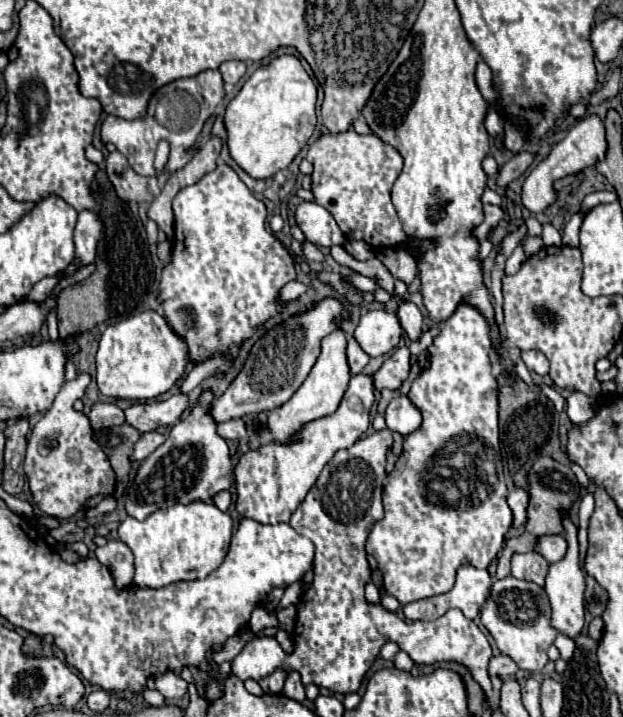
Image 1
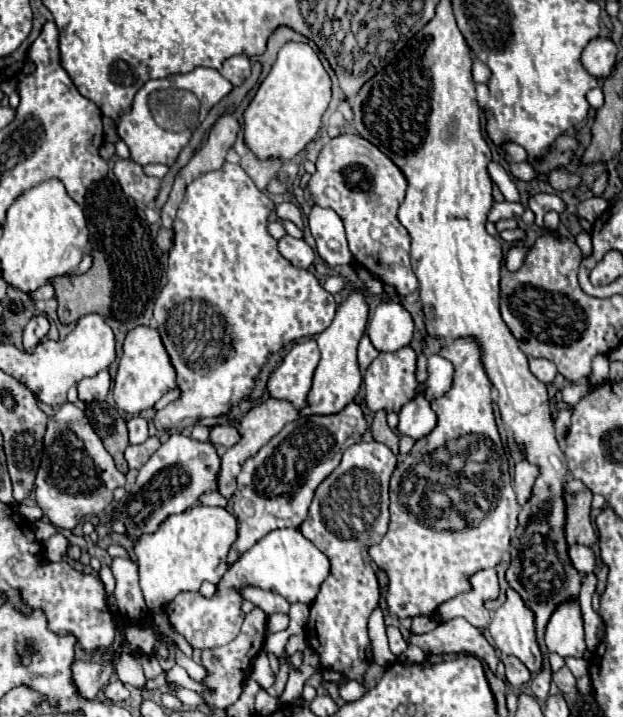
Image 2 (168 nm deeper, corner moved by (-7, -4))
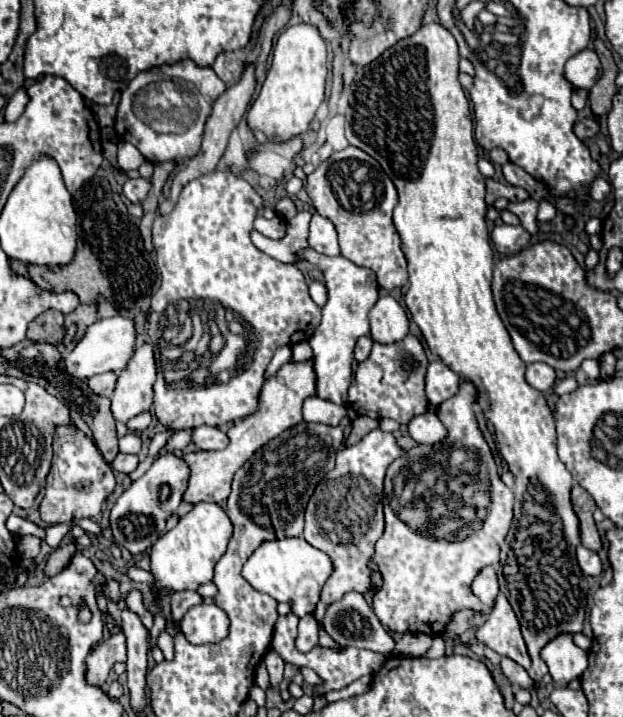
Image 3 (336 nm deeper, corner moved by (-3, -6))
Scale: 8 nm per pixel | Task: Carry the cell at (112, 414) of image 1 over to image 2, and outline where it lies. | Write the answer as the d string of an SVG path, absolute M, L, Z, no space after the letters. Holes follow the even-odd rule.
M135 416L127 424L129 424L129 432L131 432L131 444L143 444L149 438L149 434L147 434L147 422L143 418Z

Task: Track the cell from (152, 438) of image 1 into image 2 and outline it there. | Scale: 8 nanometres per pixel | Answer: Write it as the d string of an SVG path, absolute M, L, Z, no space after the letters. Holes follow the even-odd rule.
M149 438L145 440L143 444L137 444L137 446L129 446L127 452L125 452L125 460L129 464L129 468L135 468L139 470L149 458L153 452L157 452L157 448L161 446L161 442L157 438Z

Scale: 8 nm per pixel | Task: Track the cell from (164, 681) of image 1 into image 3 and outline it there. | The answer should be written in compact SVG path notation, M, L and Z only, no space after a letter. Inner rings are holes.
M161 632L157 646L161 648L161 652L165 654L167 660L173 660L173 656L175 656L175 650L173 650L173 638L171 638L167 632Z

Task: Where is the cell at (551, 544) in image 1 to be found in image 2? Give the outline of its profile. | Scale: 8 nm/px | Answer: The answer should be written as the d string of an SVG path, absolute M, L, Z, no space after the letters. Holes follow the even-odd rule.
M573 544L573 546L569 546L569 556L571 556L571 560L573 560L573 566L575 566L581 574L591 574L591 572L595 570L597 558L595 558L595 552L593 552L589 546Z

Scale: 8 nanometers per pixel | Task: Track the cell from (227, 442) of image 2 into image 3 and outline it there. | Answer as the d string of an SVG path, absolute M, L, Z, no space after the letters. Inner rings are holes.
M199 426L199 428L193 428L191 436L193 436L193 442L201 450L223 450L227 446L227 442L229 442L227 434L221 432L219 428L215 428L215 426Z

